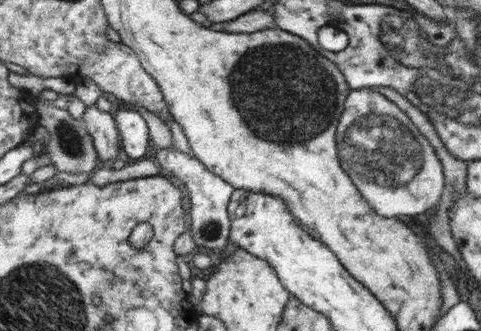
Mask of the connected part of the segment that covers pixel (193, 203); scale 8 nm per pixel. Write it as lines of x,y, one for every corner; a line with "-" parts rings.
174,147
164,150
155,150
151,158
164,174
175,177
182,184
187,200
189,200
189,232
192,241
197,246
209,248
212,252
221,252
225,242
228,241
229,217
227,212
228,202
231,200
233,190
232,185
225,183
219,176
209,172
205,166
197,161
195,157
191,158
183,152
179,152

